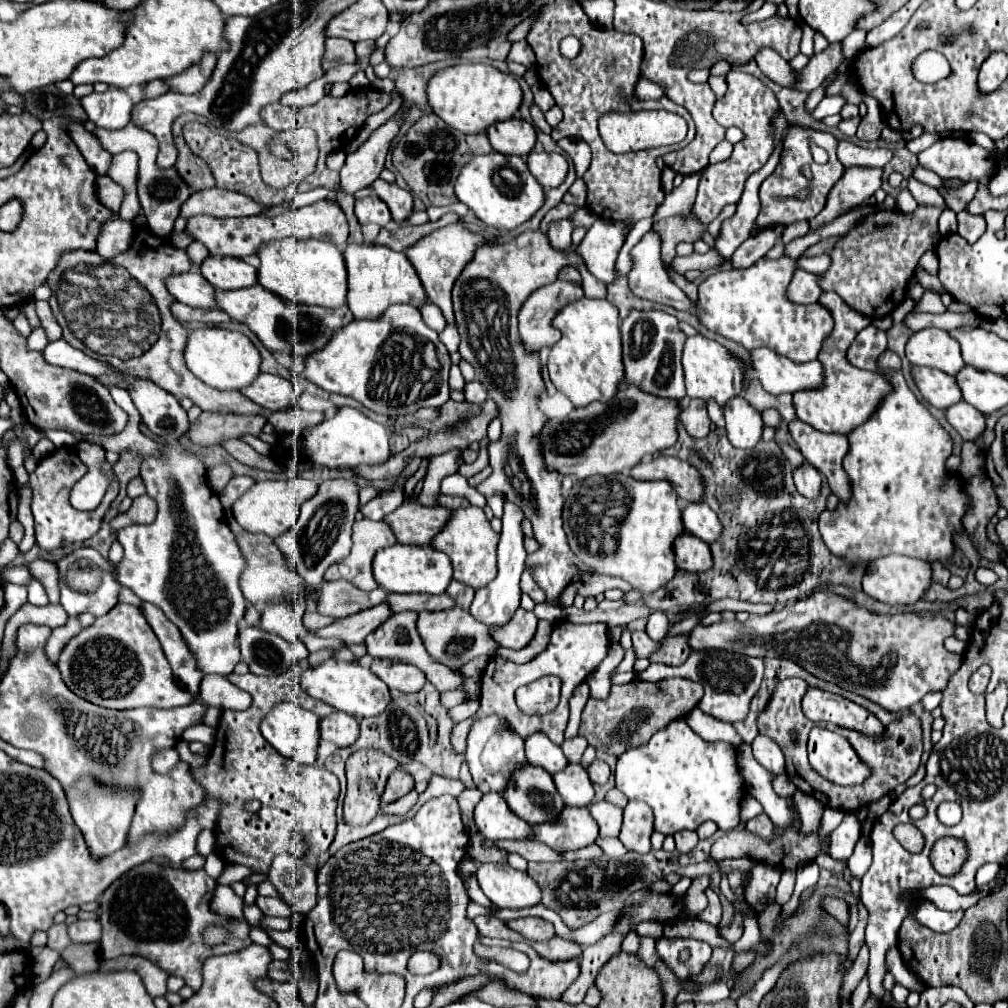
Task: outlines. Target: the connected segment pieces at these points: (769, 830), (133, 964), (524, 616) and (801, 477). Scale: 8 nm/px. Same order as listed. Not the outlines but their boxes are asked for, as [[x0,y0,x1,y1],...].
[[747,814,775,842],[101,956,167,996],[491,608,539,650],[795,464,821,500]]

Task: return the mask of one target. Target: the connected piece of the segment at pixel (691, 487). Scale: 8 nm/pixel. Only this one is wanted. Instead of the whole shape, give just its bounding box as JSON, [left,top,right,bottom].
[631,456,703,502]

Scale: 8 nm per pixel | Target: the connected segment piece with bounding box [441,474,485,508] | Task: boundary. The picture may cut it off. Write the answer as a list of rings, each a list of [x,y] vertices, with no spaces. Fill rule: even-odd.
[[[459,474],[445,478],[445,484],[443,484],[441,488],[443,488],[443,494],[465,496],[465,498],[469,498],[471,504],[477,504],[477,506],[481,506],[481,508],[485,506],[485,498],[483,498],[475,488],[471,488],[471,486],[467,484],[467,480],[465,480],[463,476],[459,476]]]

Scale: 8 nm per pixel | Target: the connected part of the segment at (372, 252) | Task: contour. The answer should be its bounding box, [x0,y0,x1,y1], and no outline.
[343,242,425,318]

